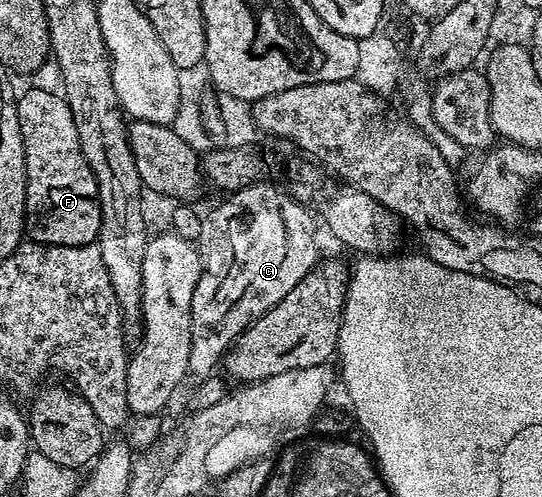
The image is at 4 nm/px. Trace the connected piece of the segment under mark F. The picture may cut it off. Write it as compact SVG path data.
M33 87L26 89L16 98L16 110L24 148L27 236L37 245L91 245L99 235L99 191L79 146L74 115L63 96Z

